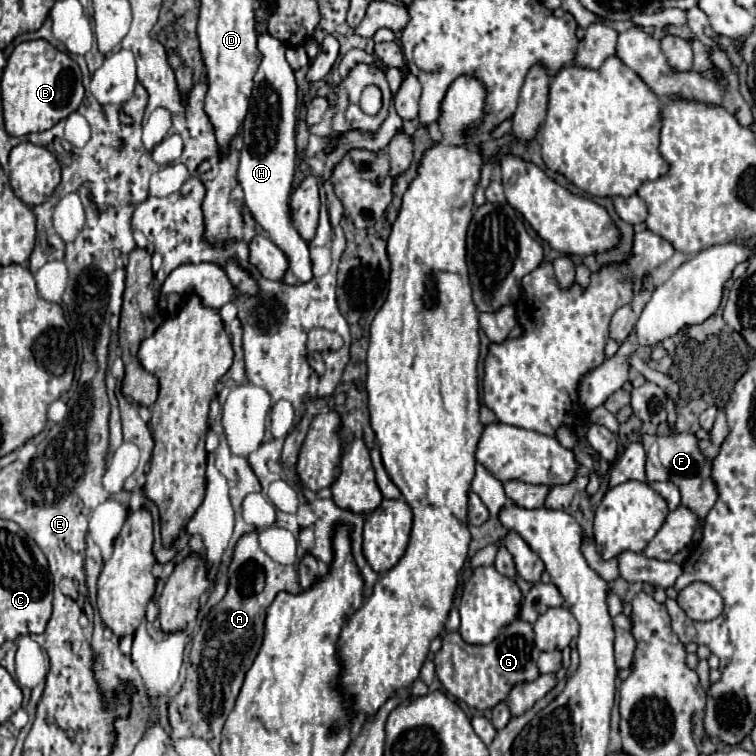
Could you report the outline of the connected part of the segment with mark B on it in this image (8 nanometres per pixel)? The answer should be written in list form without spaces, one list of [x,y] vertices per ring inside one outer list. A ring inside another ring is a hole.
[[[28,40],[14,48],[2,74],[2,108],[6,132],[26,136],[44,132],[68,118],[82,102],[84,86],[78,64],[46,40]]]

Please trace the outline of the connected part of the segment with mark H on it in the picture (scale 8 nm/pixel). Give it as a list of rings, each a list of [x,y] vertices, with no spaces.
[[[268,30],[258,34],[258,50],[262,54],[260,68],[254,76],[254,90],[250,98],[250,108],[244,120],[242,132],[242,150],[240,150],[240,168],[238,182],[244,190],[244,202],[256,218],[264,234],[284,250],[290,260],[290,268],[284,276],[284,284],[298,286],[314,278],[312,260],[308,252],[308,242],[296,232],[288,218],[288,194],[292,190],[292,180],[296,172],[296,80],[294,70],[284,58],[286,46],[276,40]]]

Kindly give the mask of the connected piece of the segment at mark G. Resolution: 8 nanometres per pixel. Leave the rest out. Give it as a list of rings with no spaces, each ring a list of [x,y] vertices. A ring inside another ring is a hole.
[[[514,620],[504,628],[492,644],[472,646],[462,640],[458,632],[448,632],[442,638],[442,648],[436,652],[436,676],[454,698],[466,702],[478,712],[494,708],[508,698],[508,692],[524,682],[532,682],[540,676],[536,662],[540,650],[534,646],[534,630],[524,620]]]

